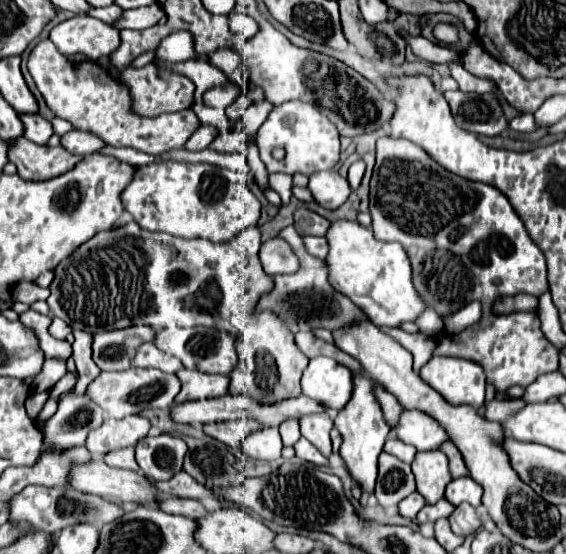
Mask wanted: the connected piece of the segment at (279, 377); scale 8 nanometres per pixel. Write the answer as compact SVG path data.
M127 222L119 228L113 228L113 230L107 230L103 234L97 234L95 238L87 240L83 246L79 246L69 258L65 258L63 262L59 262L59 266L55 268L55 280L51 284L51 296L47 298L47 304L51 308L51 314L65 320L71 328L79 328L79 330L91 330L93 334L97 334L99 330L117 330L117 328L127 328L127 326L133 326L133 324L147 324L147 326L155 326L159 328L159 320L163 324L177 324L177 326L211 326L211 328L219 328L227 334L231 334L235 338L235 346L237 346L237 354L239 354L239 364L237 368L231 372L231 384L229 384L229 392L231 394L243 394L243 396L249 396L251 400L255 400L257 404L277 404L277 402L283 402L287 398L297 398L301 396L301 374L303 370L307 368L309 364L309 358L297 350L295 346L295 340L293 340L293 334L289 332L287 324L285 322L279 322L279 318L275 318L275 314L269 314L269 312L261 312L261 314L255 314L255 304L257 300L265 294L265 290L271 290L271 278L263 272L261 268L261 262L259 262L259 248L261 248L261 230L257 226L253 228L247 228L243 230L237 238L233 238L231 242L223 242L223 244L215 244L211 240L199 240L199 238L193 238L193 240L185 240L185 238L179 238L179 236L171 236L171 234L165 234L165 232L149 232L149 230L143 230L137 222Z

